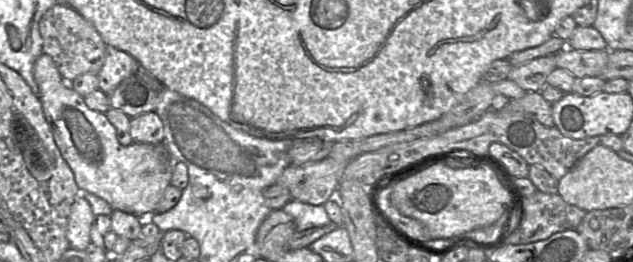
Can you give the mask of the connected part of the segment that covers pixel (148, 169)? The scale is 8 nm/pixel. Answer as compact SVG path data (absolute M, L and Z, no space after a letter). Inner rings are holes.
M42 53L36 60L34 78L54 141L73 171L80 191L102 198L113 210L131 213L141 219L155 213L172 178L173 161L165 147L149 143L121 145L106 114L90 109L81 95L62 84L62 76L49 55Z

